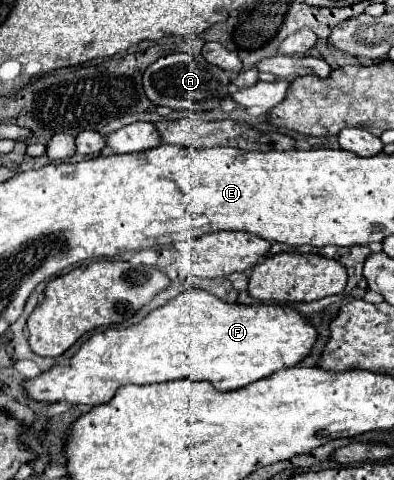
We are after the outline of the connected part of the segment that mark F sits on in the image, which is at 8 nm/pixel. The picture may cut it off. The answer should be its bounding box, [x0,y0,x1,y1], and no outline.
[25,288,319,406]

